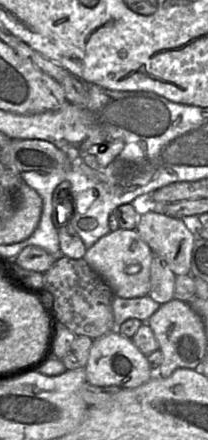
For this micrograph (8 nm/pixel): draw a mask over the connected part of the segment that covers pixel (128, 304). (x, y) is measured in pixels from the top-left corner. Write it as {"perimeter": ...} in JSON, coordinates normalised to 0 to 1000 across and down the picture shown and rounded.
{"perimeter":[[[563,673],[538,682],[548,732],[563,741],[606,727],[654,723],[702,734],[774,693],[716,673],[601,680]]]}

